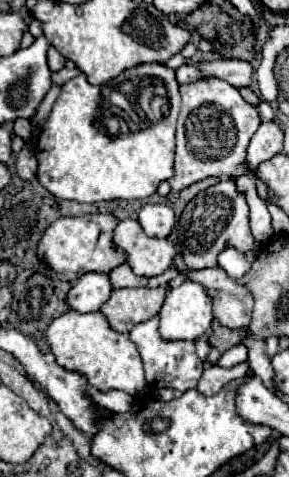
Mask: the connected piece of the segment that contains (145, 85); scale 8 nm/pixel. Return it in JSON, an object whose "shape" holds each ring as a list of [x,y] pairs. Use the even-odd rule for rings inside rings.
{"shape":[[[144,64],[124,70],[112,82],[94,86],[80,72],[68,80],[44,122],[36,146],[38,182],[60,200],[100,202],[100,200],[140,200],[156,192],[160,182],[174,176],[174,128],[180,112],[180,92],[176,72],[166,64]]]}

